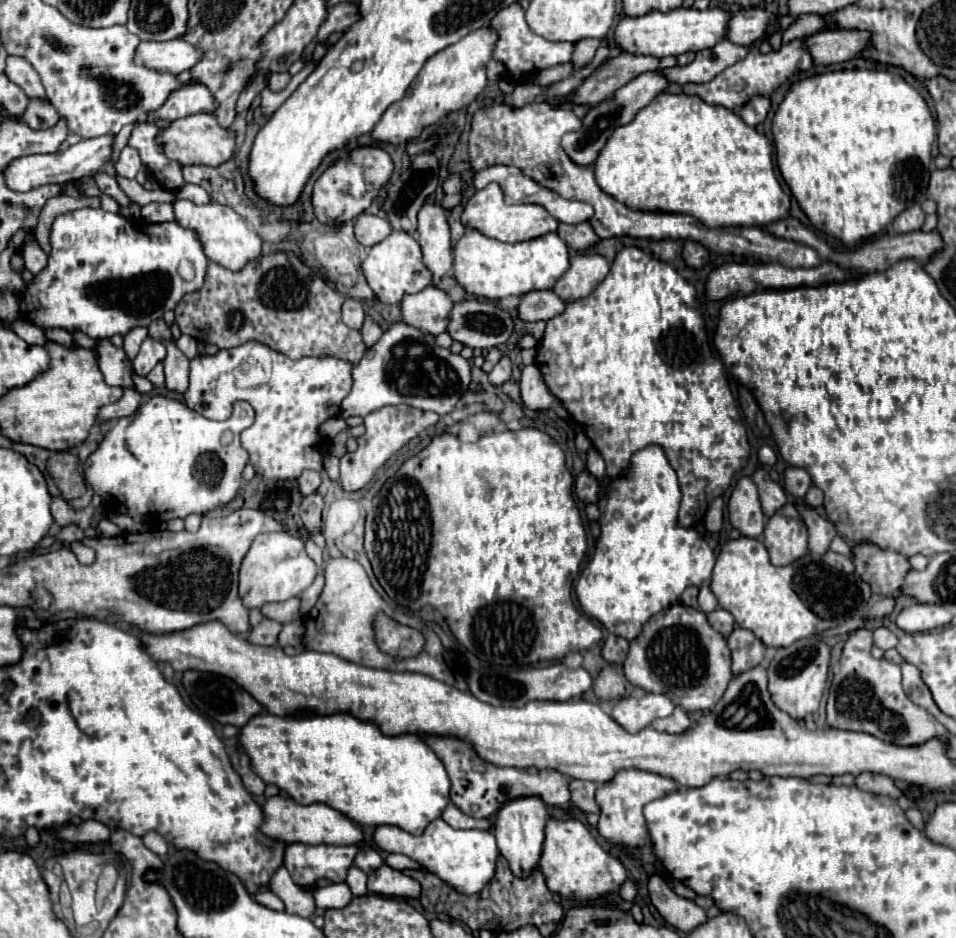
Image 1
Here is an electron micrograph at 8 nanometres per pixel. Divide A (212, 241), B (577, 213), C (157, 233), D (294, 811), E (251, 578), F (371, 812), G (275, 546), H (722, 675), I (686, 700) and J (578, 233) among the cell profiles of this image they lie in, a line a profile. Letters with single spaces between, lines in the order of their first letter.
A
B
C
D
E G
F
H I
J

